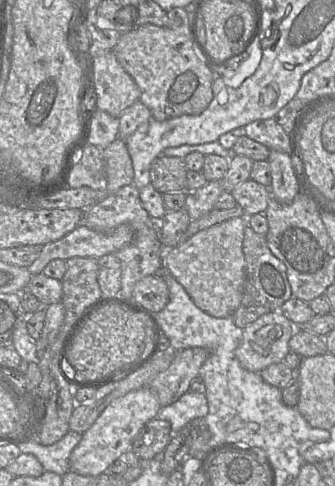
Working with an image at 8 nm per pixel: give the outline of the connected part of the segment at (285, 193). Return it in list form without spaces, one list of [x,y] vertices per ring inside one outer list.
[[[270,151],[267,158],[271,172],[270,193],[277,201],[288,204],[301,191],[294,176],[292,159],[288,153]]]

